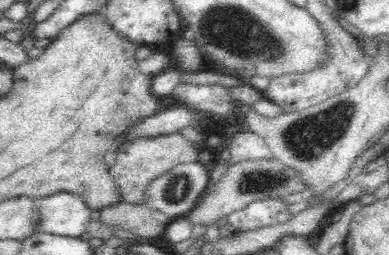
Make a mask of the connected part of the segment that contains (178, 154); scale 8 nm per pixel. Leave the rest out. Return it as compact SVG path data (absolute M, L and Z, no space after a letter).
M173 133L161 136L143 136L125 141L119 149L116 149L116 162L108 167L107 172L117 185L119 201L134 205L143 205L145 189L152 180L171 171L174 166L181 163L199 161L201 151L189 140L185 140L181 133Z

